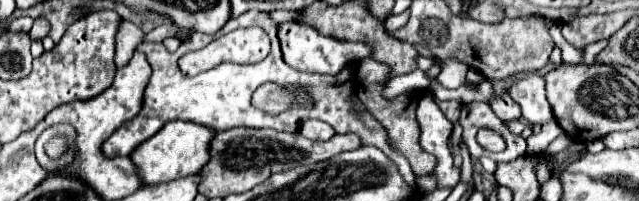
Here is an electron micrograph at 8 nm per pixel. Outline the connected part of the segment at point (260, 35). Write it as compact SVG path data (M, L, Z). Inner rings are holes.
M238 28L234 32L216 38L202 50L188 52L184 58L179 59L178 65L184 76L196 76L204 70L218 66L220 62L256 64L262 58L266 58L268 52L270 52L270 40L264 30Z

